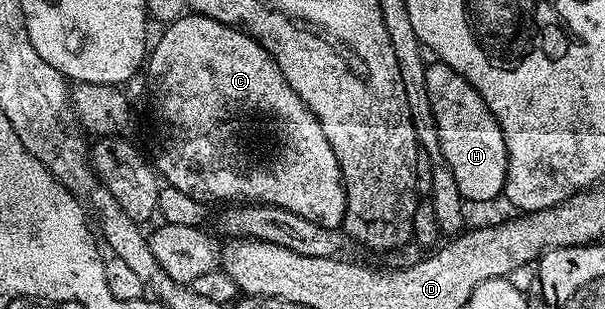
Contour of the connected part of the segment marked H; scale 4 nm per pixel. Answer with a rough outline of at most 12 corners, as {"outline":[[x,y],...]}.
{"outline":[[447,63],[426,69],[440,159],[463,200],[506,189],[504,133]]}

